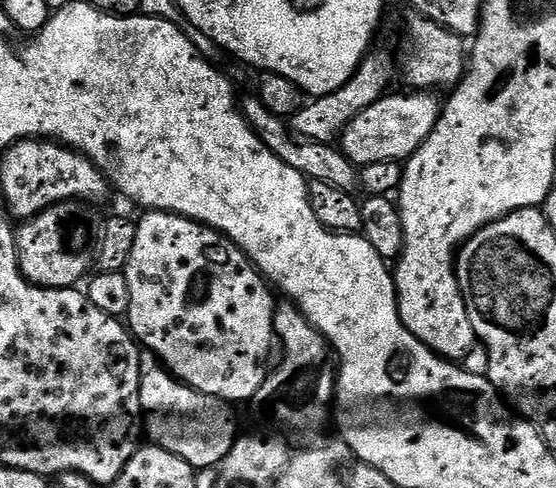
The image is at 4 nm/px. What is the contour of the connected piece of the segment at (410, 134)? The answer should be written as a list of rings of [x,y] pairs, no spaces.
[[[411,90],[408,96],[391,96],[384,94],[380,100],[373,102],[343,131],[341,151],[356,166],[373,162],[389,162],[398,160],[406,162],[412,154],[429,138],[433,126],[439,121],[441,100],[438,95],[427,90]]]

